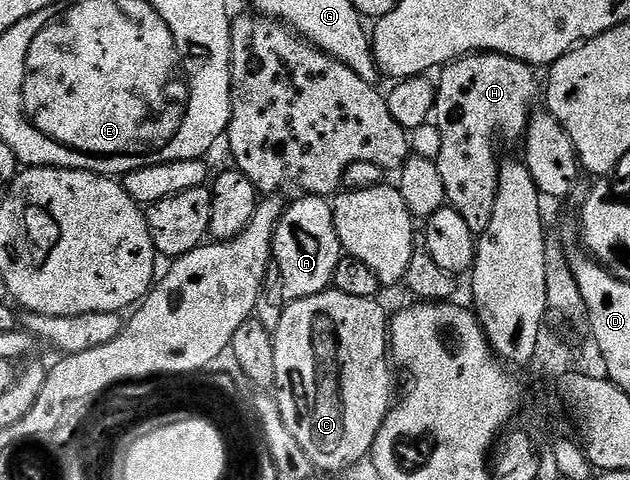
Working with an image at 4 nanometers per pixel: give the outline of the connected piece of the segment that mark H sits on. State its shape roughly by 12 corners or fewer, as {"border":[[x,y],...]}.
{"border":[[476,53],[438,72],[447,203],[489,229],[495,134],[522,136],[536,68]]}

